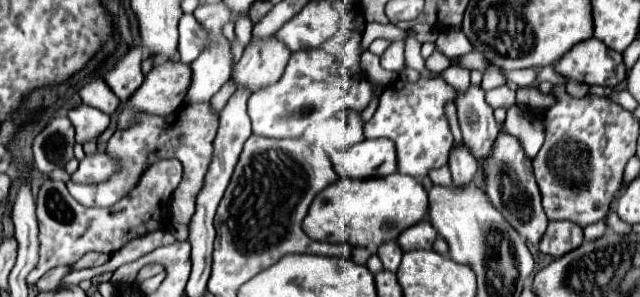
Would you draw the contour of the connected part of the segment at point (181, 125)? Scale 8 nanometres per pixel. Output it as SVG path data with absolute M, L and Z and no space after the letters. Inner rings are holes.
M184 104L178 112L170 116L138 116L130 130L116 130L107 143L106 152L115 157L120 164L120 171L114 174L106 184L74 184L68 182L70 194L86 206L112 206L126 192L132 192L142 178L142 172L150 168L150 164L162 158L178 158L183 166L181 188L172 195L168 208L169 219L176 224L188 226L190 216L196 208L198 192L202 190L202 180L206 178L206 168L210 168L210 160L214 154L212 140L218 130L218 116L210 104Z

